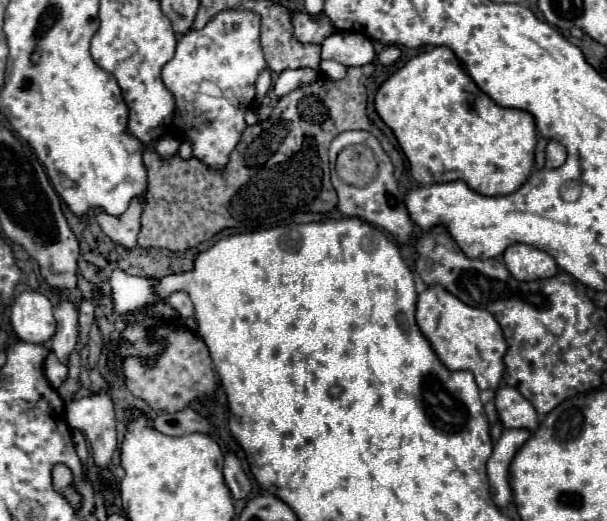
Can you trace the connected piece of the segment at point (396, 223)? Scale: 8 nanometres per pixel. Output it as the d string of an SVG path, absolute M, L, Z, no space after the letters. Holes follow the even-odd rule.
M348 130L348 132L338 134L338 136L332 140L332 144L330 144L330 168L332 168L332 186L334 186L336 192L338 192L338 210L342 210L342 214L346 214L346 216L356 216L356 218L362 218L362 220L378 226L378 228L384 228L384 230L386 230L390 236L394 236L398 242L406 242L406 240L410 238L414 224L412 224L410 214L408 214L408 210L406 210L404 194L402 194L400 186L398 186L398 180L394 178L394 166L392 166L388 154L382 150L382 146L380 146L380 142L378 142L378 138L376 138L374 134L370 134L370 132L366 132L366 130ZM358 142L362 142L364 146L368 146L368 148L374 152L376 160L378 160L378 176L374 178L374 182L366 184L364 188L354 188L354 186L342 182L342 180L336 176L336 170L334 170L334 162L336 162L336 156L340 154L340 150L342 150L344 146L348 146L348 144L358 144Z

